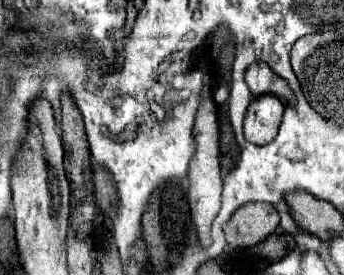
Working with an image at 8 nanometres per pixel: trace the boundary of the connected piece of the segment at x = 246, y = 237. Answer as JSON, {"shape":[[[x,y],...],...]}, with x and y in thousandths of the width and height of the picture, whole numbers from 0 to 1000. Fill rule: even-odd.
{"shape":[[[709,742],[651,822],[657,873],[674,902],[733,902],[773,873],[814,815],[814,785],[791,742]]]}

